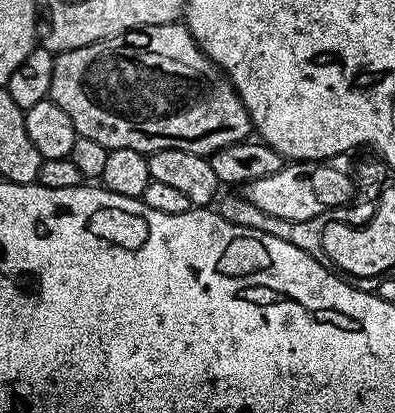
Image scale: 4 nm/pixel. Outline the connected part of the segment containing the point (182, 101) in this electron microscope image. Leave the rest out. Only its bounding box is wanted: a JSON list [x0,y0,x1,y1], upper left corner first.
[49,23,251,157]

